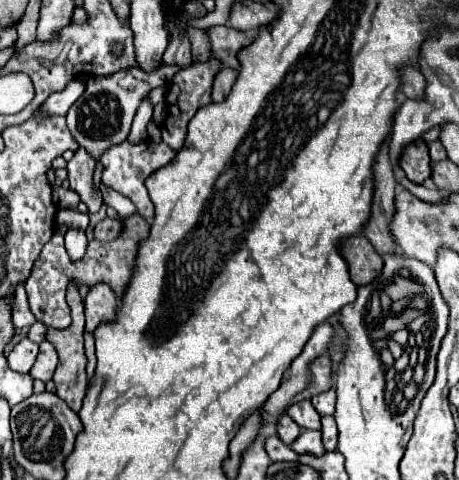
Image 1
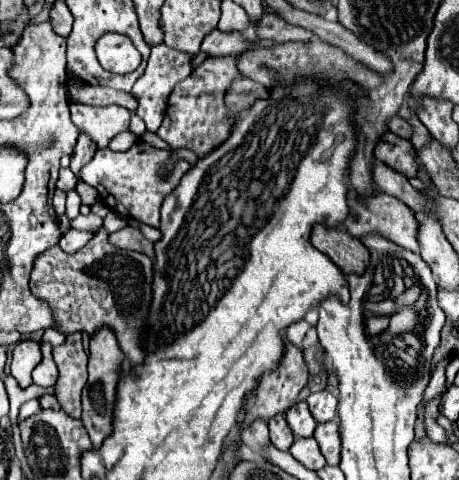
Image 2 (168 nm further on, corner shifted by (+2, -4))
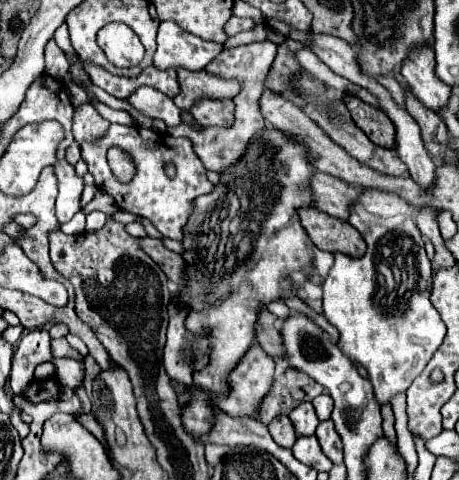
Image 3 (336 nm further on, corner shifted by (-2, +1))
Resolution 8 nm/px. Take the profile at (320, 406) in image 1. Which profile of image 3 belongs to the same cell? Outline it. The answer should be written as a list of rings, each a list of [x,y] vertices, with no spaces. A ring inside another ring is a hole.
[[[321,394],[313,400],[315,412],[319,420],[329,420],[331,418],[331,410],[333,410],[333,398],[329,394]]]

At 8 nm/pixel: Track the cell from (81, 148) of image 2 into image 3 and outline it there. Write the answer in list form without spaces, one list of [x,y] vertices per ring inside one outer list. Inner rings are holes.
[[[85,102],[81,106],[75,106],[73,112],[73,136],[77,144],[93,142],[105,134],[109,128],[109,122],[95,110],[91,102]]]

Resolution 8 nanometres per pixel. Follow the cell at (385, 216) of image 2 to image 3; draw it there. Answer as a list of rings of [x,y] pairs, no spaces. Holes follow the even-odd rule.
[[[315,172],[311,178],[313,206],[341,220],[347,220],[349,208],[361,196],[361,192],[363,188],[349,186],[343,180],[331,178],[329,174],[323,172]]]

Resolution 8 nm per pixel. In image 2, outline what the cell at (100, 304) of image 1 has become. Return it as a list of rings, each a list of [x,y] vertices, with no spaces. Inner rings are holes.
[[[101,327],[93,339],[89,339],[89,379],[83,389],[83,413],[81,413],[81,423],[87,429],[91,441],[95,447],[101,445],[101,441],[109,435],[111,431],[111,415],[113,415],[113,403],[115,403],[115,387],[119,379],[119,367],[123,363],[125,355],[121,347],[117,347],[117,337],[113,335],[113,329]]]

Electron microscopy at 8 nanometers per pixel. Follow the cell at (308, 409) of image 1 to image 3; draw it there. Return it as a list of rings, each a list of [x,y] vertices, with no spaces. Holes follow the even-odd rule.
[[[311,402],[299,404],[289,414],[289,418],[291,418],[291,422],[293,422],[293,426],[295,426],[295,430],[297,430],[299,436],[311,436],[311,434],[315,434],[315,428],[319,424],[319,418],[317,418]]]

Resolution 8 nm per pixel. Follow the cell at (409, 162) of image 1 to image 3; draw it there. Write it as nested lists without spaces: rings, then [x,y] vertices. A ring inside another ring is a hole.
[[[347,92],[343,94],[343,102],[349,108],[353,122],[371,138],[371,142],[375,142],[383,148],[395,146],[395,126],[383,110],[379,110]]]

